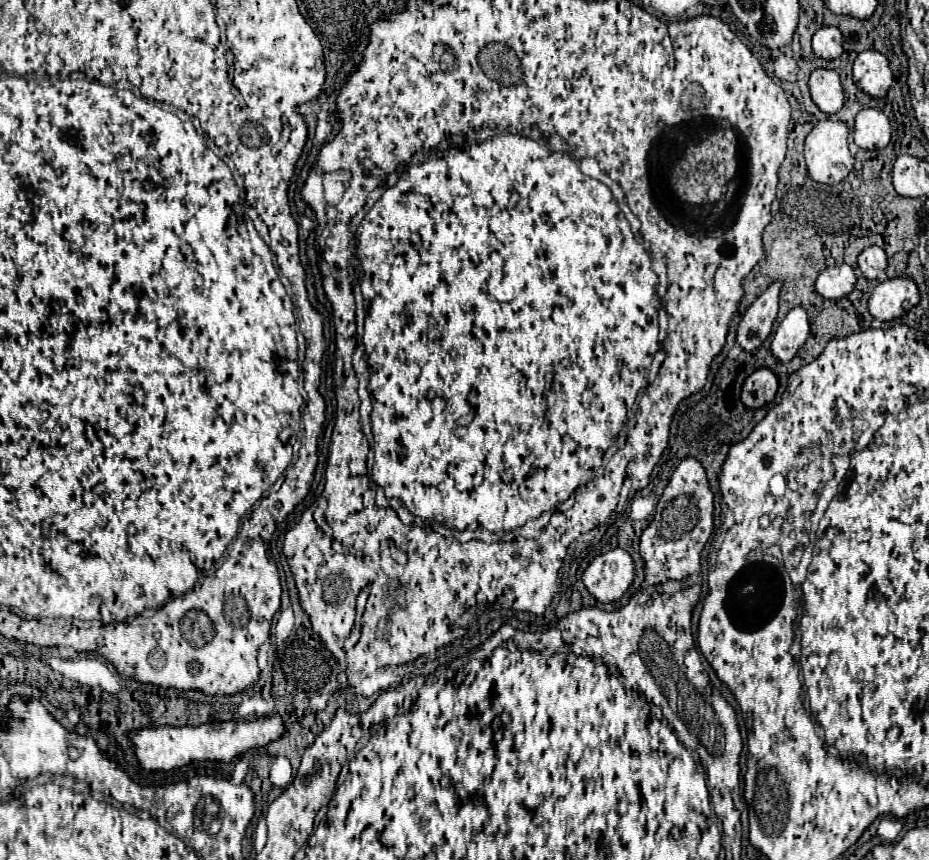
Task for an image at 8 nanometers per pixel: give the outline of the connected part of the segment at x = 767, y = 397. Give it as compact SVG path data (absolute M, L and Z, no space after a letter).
M757 369L751 373L741 391L741 401L749 409L759 409L775 399L775 393L779 389L779 377L771 369Z

